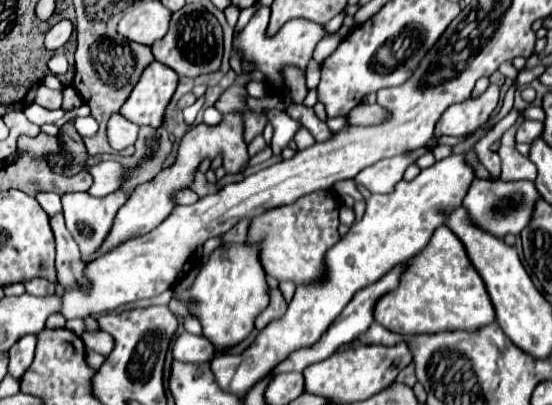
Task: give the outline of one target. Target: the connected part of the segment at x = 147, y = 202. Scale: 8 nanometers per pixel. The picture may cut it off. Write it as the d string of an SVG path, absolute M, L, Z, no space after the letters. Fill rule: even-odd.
M224 114L222 122L216 124L216 126L208 126L204 122L192 126L180 140L174 164L170 164L168 168L162 168L152 180L140 184L132 192L128 202L118 210L114 226L112 226L104 246L98 250L96 256L104 254L112 246L116 246L116 244L120 244L120 242L124 242L132 236L146 234L146 232L154 230L158 224L162 224L172 214L172 210L176 208L174 194L180 192L180 190L190 188L190 184L194 182L194 174L198 172L202 160L206 160L206 158L214 160L216 156L222 156L222 166L226 168L226 172L228 174L238 174L246 166L246 162L250 160L250 156L246 152L246 140L244 140L242 130L244 130L242 128L242 114Z

